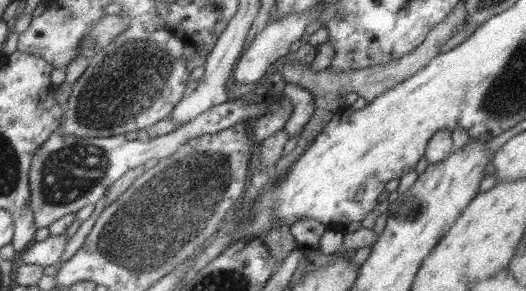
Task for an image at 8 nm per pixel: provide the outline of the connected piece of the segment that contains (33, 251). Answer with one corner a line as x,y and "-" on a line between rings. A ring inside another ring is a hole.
70,232
59,236
49,235
42,241
31,242
29,246
16,257
16,263
39,264
39,266
53,266
59,261

